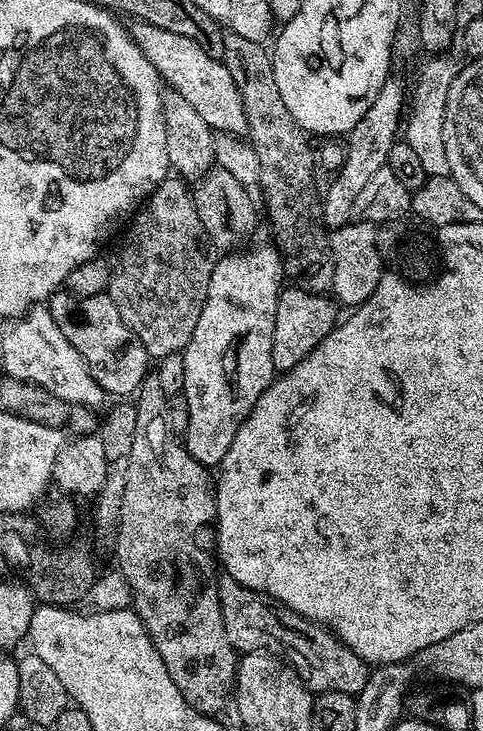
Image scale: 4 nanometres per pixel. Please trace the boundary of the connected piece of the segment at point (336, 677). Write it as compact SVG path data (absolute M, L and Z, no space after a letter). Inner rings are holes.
M227 576L219 581L219 596L226 634L237 652L261 651L267 643L279 646L281 653L288 652L287 661L314 694L346 692L357 696L365 688L370 666L324 625L305 619L292 608L277 604L272 597L253 588L242 587Z

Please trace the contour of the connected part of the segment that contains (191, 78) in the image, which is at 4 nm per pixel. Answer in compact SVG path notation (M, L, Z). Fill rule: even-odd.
M133 23L130 28L132 41L150 58L150 62L160 75L161 81L171 91L182 94L194 110L198 110L202 122L206 122L217 133L229 137L243 137L248 131L246 110L242 110L242 94L238 94L238 86L234 86L234 78L230 78L230 70L226 70L223 59L215 60L194 42L194 38L185 38L182 34L170 34L170 30L162 30L162 26Z

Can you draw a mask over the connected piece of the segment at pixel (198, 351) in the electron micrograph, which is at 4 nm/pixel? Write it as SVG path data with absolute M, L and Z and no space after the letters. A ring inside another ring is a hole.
M268 244L250 249L245 256L224 254L217 259L210 274L210 290L206 290L202 314L198 314L198 326L194 326L194 334L190 334L190 342L183 350L186 382L182 401L188 407L188 433L185 431L182 439L188 453L205 466L218 466L222 458L226 458L226 450L230 450L234 434L238 434L242 422L246 422L258 398L262 398L277 375L270 358L270 346L274 338L274 314L286 273L279 248Z

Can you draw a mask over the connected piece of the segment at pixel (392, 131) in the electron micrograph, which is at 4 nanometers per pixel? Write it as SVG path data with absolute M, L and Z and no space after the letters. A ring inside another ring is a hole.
M390 76L362 120L348 133L344 164L336 175L336 180L322 196L324 223L329 229L338 229L353 219L354 200L358 198L359 191L374 178L378 170L387 167L390 147L396 143L400 134L407 100L408 92L405 92L396 76Z

